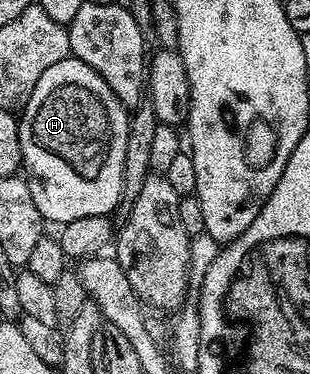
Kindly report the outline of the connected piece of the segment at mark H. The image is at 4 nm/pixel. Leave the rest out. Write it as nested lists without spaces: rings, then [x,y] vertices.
[[[68,58],[49,66],[41,78],[37,78],[37,86],[29,98],[29,102],[21,110],[18,117],[19,137],[21,138],[21,154],[23,155],[23,168],[25,169],[25,179],[29,190],[33,194],[33,202],[37,202],[37,210],[43,215],[44,221],[55,223],[55,226],[62,226],[73,222],[73,218],[89,218],[90,216],[111,216],[114,208],[121,204],[123,194],[123,175],[125,174],[125,145],[129,139],[129,122],[131,117],[129,110],[119,101],[117,94],[109,90],[109,86],[97,73],[85,62]]]

